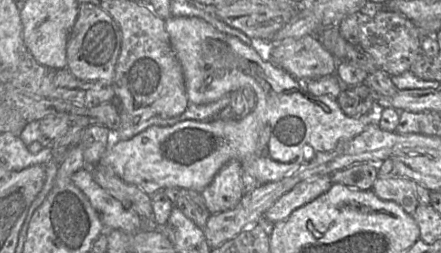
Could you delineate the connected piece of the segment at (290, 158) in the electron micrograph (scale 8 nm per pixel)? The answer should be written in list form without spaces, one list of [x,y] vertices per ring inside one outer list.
[[[170,17],[165,20],[165,26],[172,49],[182,67],[189,103],[208,104],[233,91],[251,87],[256,94],[256,105],[240,118],[185,120],[171,126],[153,125],[129,140],[113,141],[99,165],[111,168],[123,181],[139,187],[150,196],[165,188],[185,188],[201,193],[231,160],[239,161],[242,169],[253,176],[259,185],[275,182],[309,164],[319,153],[332,151],[340,141],[361,134],[369,124],[379,125],[383,107],[375,104],[372,111],[363,116],[347,116],[336,99],[311,94],[306,88],[308,81],[297,80],[271,61],[264,60],[254,47],[219,32],[200,18]]]

